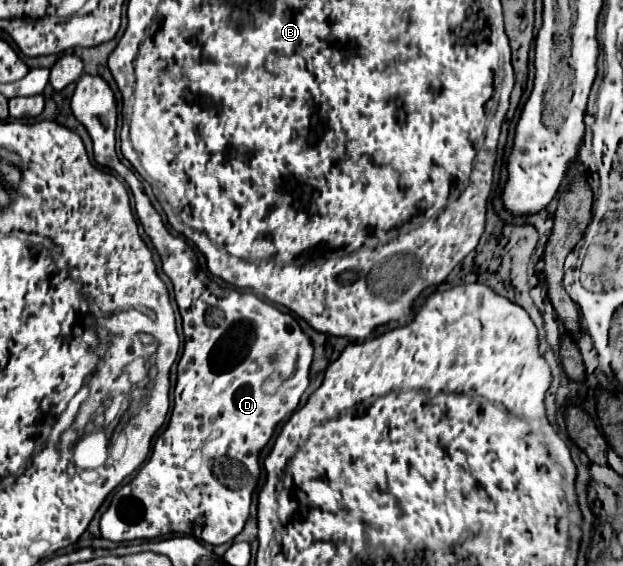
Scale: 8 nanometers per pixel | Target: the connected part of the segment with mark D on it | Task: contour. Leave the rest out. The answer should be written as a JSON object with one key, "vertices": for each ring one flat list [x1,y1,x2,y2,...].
{"vertices":[[83,74,79,78,71,100,71,110,93,140,95,162,111,168,129,184,135,196,139,222,161,256,163,272,173,282,175,302,179,306,179,314,183,316,185,334,185,350,177,364,177,384,173,390,173,412,169,424,157,438,149,462,145,462,137,476,111,498,109,508,101,516,101,536,111,542,131,542,151,540,167,534,187,534,213,546,231,542,243,530,249,518,251,494,259,480,259,452,269,442,275,426,287,414,293,414,299,398,309,386,309,366,313,360,311,340,301,332,291,314,279,312,275,306,259,300,251,292,239,292,213,284,197,268,197,258,191,246,183,238,169,234,161,216,143,192,139,178,117,158,117,104,113,90,101,76]]}

